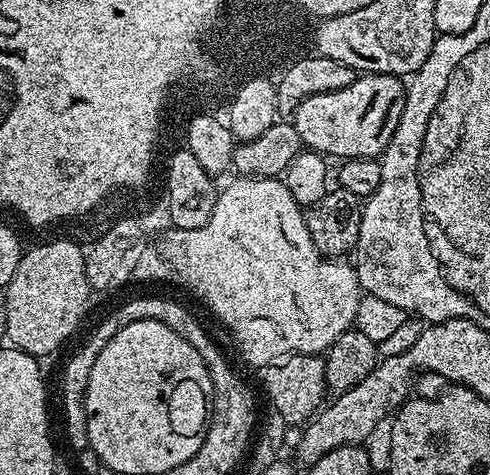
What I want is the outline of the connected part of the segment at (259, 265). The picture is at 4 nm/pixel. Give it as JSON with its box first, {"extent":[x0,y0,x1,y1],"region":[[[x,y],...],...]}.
{"extent":[182,177,362,369],"region":[[[237,177],[230,187],[220,188],[217,200],[213,206],[213,212],[208,221],[199,229],[193,229],[193,235],[187,241],[187,262],[183,265],[182,274],[193,285],[194,296],[202,299],[209,306],[209,311],[229,330],[229,335],[233,338],[233,343],[237,346],[237,351],[253,367],[265,369],[269,364],[284,359],[286,356],[307,354],[318,355],[328,352],[329,346],[342,335],[344,331],[350,330],[356,321],[356,310],[362,299],[361,282],[357,280],[356,270],[343,263],[345,261],[334,261],[321,255],[319,249],[315,247],[315,242],[311,239],[311,233],[305,224],[305,212],[291,197],[287,185],[277,177]]]}

